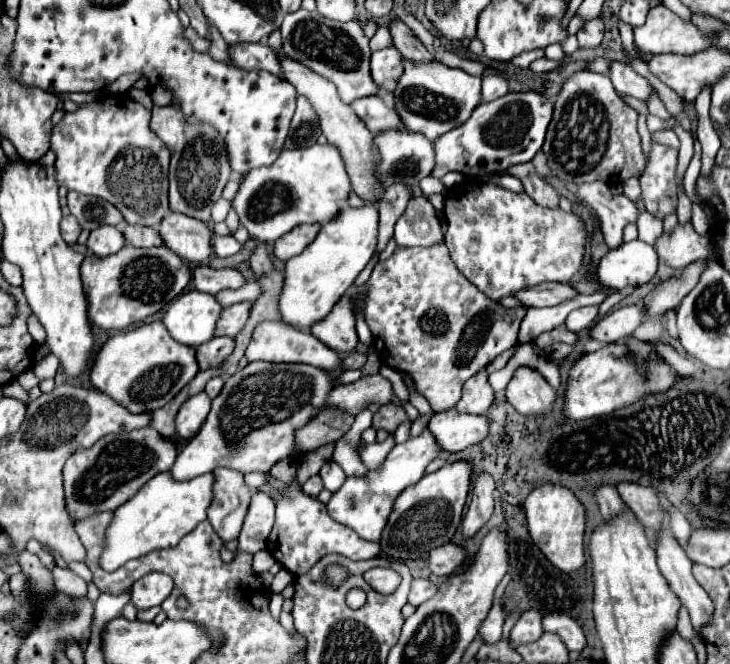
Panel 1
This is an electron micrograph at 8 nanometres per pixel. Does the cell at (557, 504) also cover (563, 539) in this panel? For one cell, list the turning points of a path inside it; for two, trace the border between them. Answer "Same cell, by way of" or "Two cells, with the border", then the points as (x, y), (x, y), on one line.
Same cell, by way of (561, 520)

